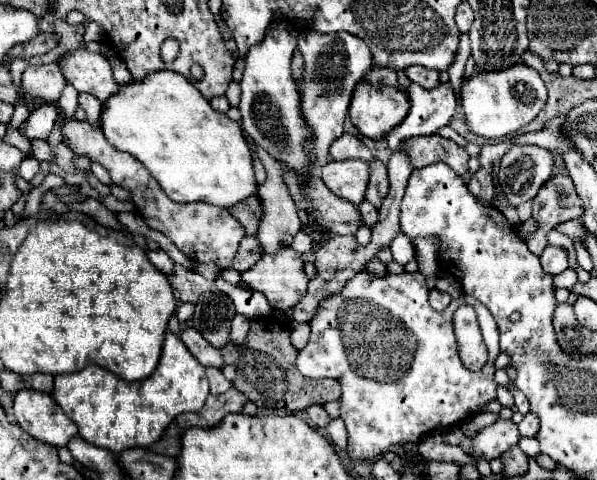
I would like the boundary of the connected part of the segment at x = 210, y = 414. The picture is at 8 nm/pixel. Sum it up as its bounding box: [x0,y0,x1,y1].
[177,386,249,428]

